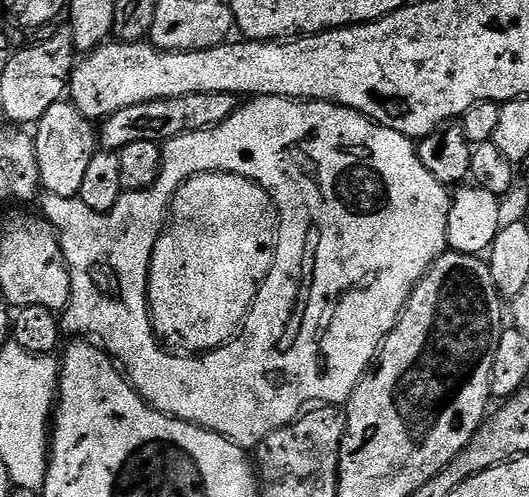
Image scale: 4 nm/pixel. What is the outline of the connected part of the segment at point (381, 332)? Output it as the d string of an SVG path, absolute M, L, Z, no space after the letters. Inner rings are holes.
M258 96L241 103L236 112L230 114L230 118L226 118L226 122L218 126L203 128L191 134L175 136L173 140L163 141L162 151L164 161L156 181L141 192L124 192L109 212L90 210L86 202L74 196L62 198L58 194L44 192L39 197L38 205L40 204L41 208L39 211L44 219L49 220L54 226L60 239L62 254L70 270L70 302L62 313L63 331L76 332L72 334L87 334L99 341L109 357L118 362L139 396L154 410L173 416L176 420L197 424L199 428L224 436L245 450L255 449L256 445L265 440L270 433L291 424L309 406L347 405L360 379L368 375L373 367L376 353L380 351L384 340L396 329L400 314L408 305L413 290L416 289L416 283L428 273L430 266L438 257L449 251L448 223L452 196L446 185L438 182L438 178L434 178L434 174L426 170L417 145L408 137L398 134L398 130L390 130L386 126L375 124L368 116L355 112L352 108L344 108L340 104L328 104L324 100L290 100L286 96ZM199 172L233 172L262 186L272 195L276 211L280 213L280 229L270 274L266 274L266 278L260 283L252 309L244 319L240 331L228 343L223 344L221 348L212 349L211 352L177 354L165 347L152 329L152 312L148 308L148 271L152 265L156 243L160 241L160 235L164 233L166 221L170 215L172 197L189 178L197 176Z

